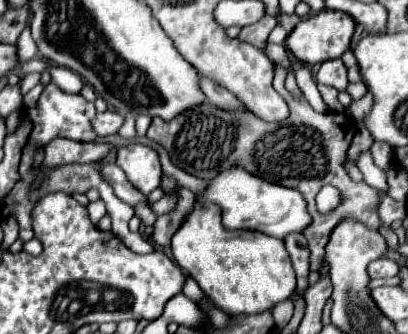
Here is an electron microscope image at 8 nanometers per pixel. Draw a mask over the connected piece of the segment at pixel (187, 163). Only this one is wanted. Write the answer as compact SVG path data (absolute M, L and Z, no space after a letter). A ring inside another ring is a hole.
M279 67L275 69L273 85L291 109L287 121L267 125L265 121L257 121L257 117L249 111L243 113L243 117L239 117L239 113L223 113L207 103L189 109L187 113L181 113L181 117L175 117L171 121L163 121L155 117L151 121L147 137L159 143L179 169L199 179L209 181L211 177L219 175L223 169L241 165L249 173L263 177L265 181L301 191L303 199L307 201L307 211L311 215L311 223L307 225L303 235L311 251L311 269L319 271L323 265L329 233L343 217L353 217L357 221L363 221L371 229L379 229L379 217L377 217L379 191L367 185L365 181L359 183L351 181L343 169L345 153L355 135L355 121L345 113L317 113L305 101L303 95L293 97L285 89L285 71ZM323 185L333 185L341 191L341 203L331 213L319 213L315 207L315 195Z

